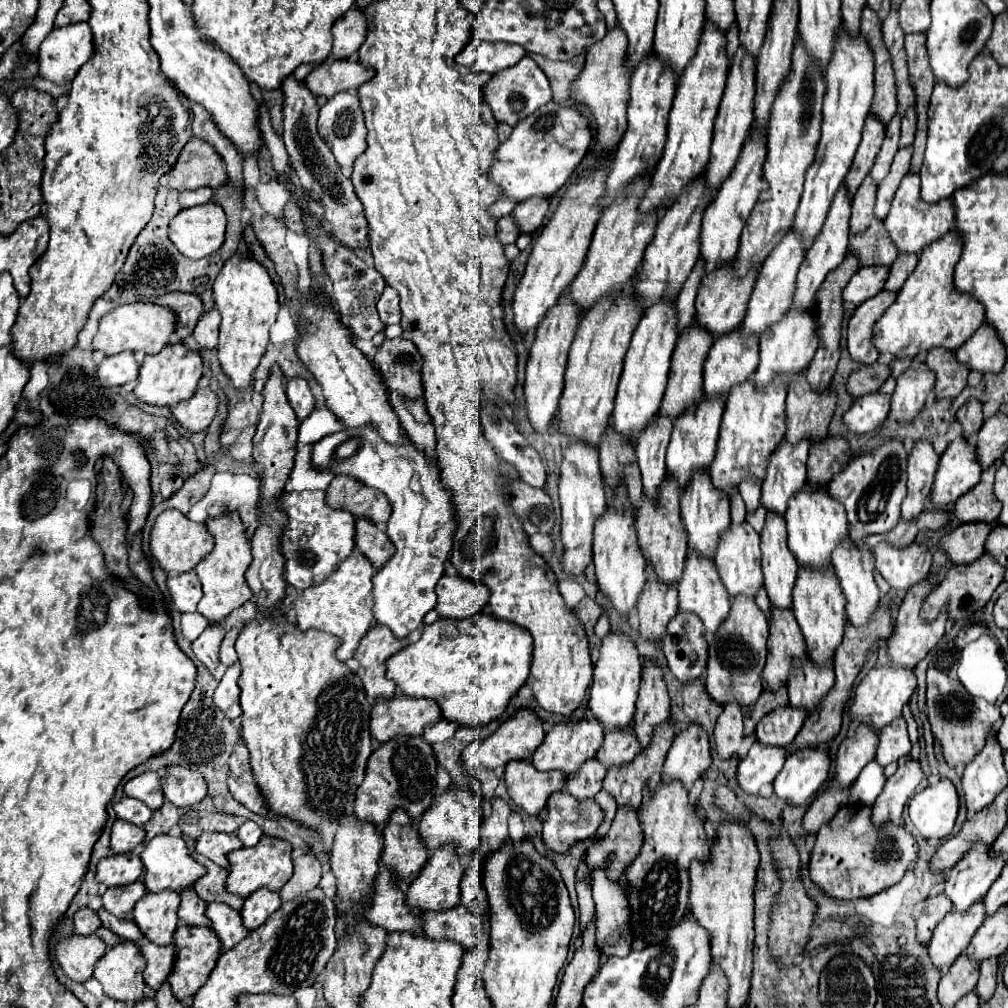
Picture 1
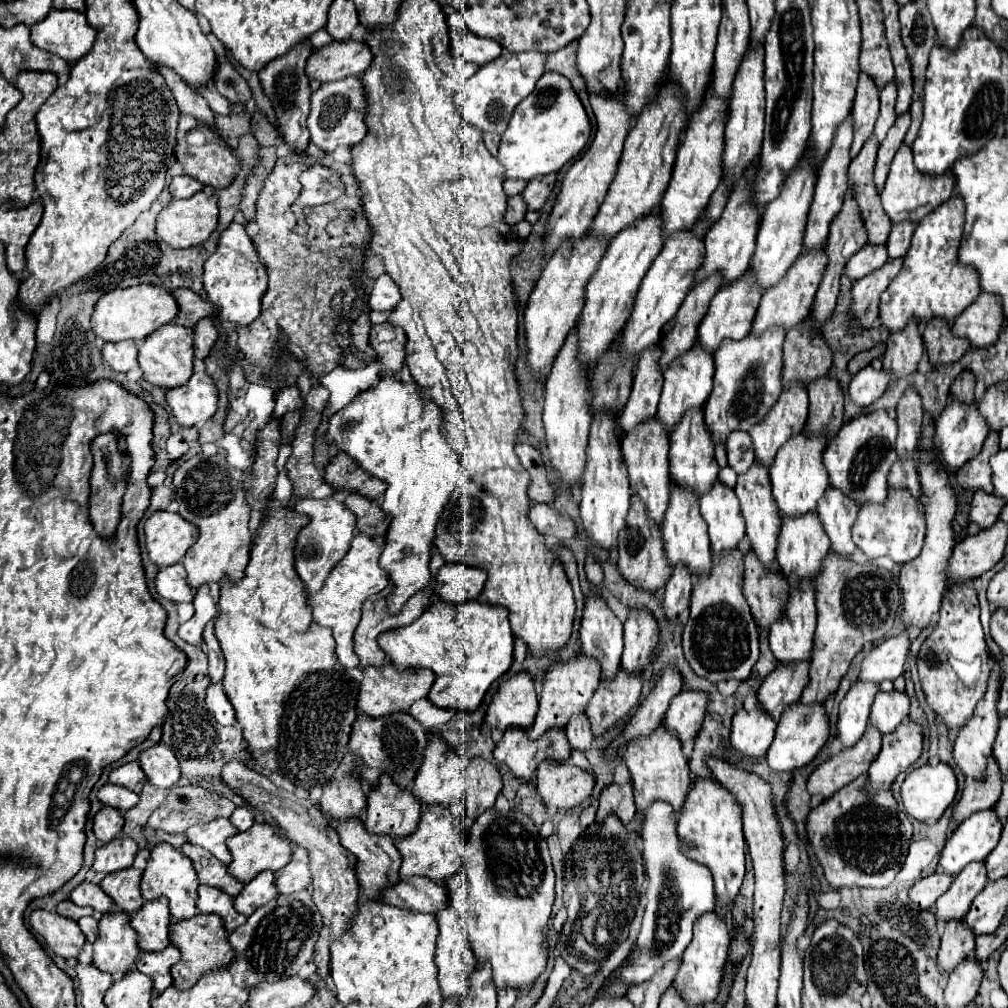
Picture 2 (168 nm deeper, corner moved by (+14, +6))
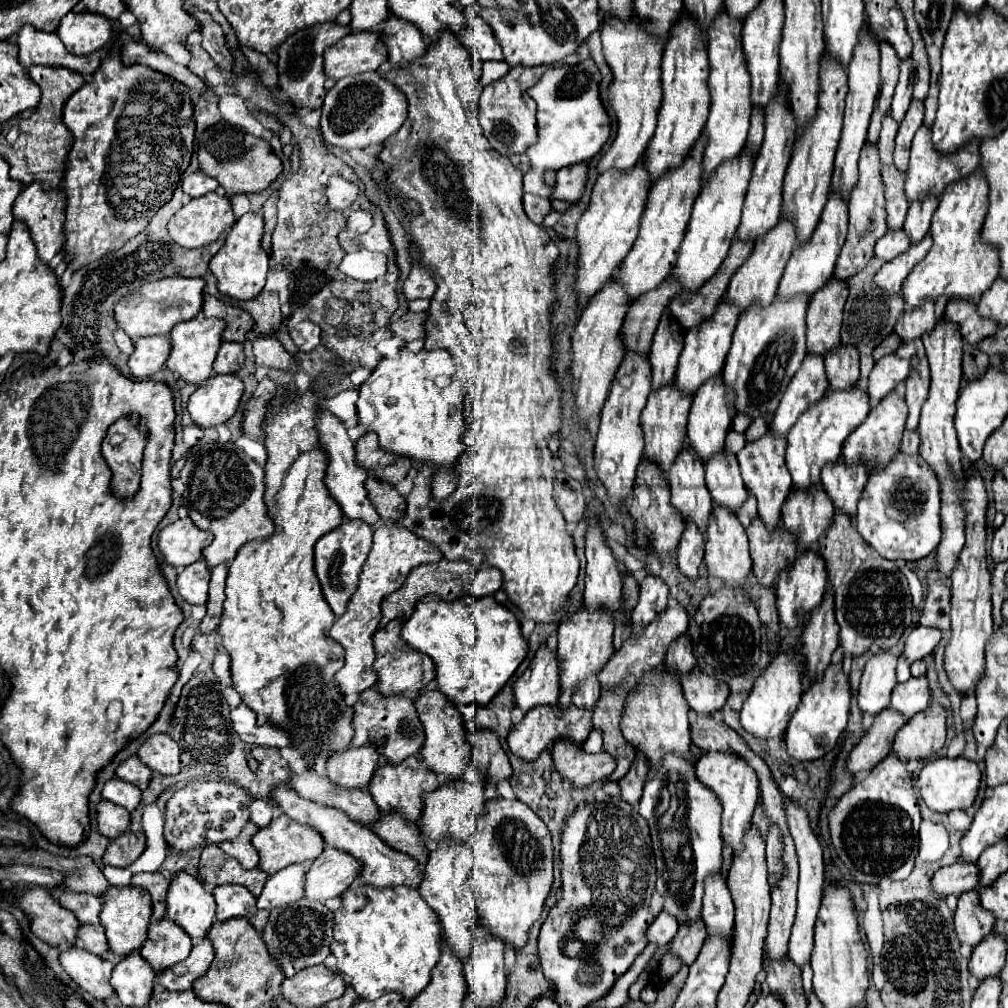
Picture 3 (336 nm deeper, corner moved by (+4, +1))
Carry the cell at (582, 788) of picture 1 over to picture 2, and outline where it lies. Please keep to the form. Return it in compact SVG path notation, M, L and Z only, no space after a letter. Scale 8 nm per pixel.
M584 713L572 717L570 725L566 725L566 737L568 737L568 741L570 741L572 751L582 751L582 753L586 753L586 751L590 749L594 735L592 735L592 731L590 731L590 723L586 721L586 715L584 715Z

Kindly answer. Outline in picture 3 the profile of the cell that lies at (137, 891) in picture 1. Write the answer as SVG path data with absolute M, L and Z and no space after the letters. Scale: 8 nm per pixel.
M154 872L154 874L136 874L132 878L134 886L140 886L144 890L148 890L152 894L152 902L154 902L154 920L162 920L166 916L166 906L164 906L164 898L168 892L168 882L172 882L170 874L162 874L162 872Z

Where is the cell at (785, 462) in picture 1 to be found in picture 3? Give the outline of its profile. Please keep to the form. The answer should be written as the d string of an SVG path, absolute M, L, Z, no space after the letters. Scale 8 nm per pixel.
M808 358L800 364L800 370L794 374L788 390L784 392L780 406L776 408L774 422L770 430L774 434L786 436L788 430L794 426L798 416L814 402L818 402L824 392L828 390L828 378L824 370L824 358Z

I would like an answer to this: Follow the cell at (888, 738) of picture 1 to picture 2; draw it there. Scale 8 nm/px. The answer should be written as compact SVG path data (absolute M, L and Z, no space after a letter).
M878 691L872 703L870 711L870 723L880 731L880 735L894 733L894 729L900 725L902 717L908 715L908 697L906 693L882 693Z

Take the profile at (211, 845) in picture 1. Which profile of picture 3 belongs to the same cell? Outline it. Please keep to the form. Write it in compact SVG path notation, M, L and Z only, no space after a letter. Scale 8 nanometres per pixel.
M248 822L244 830L232 840L232 842L222 842L220 850L224 850L228 856L236 858L244 868L256 868L258 866L258 852L252 846L252 836L258 832L258 826L254 822Z

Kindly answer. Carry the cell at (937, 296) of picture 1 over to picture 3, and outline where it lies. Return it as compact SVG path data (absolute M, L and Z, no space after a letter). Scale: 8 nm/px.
M980 168L976 170L976 174L972 174L972 178L968 178L968 182L954 182L952 186L948 186L948 190L944 190L944 198L940 198L930 226L934 244L926 258L918 262L904 280L902 294L908 308L916 308L926 298L936 300L940 294L972 300L974 296L982 296L982 292L992 286L992 282L1000 274L1000 260L996 258L996 250L992 250L992 246L984 246L984 242L980 242L980 230L986 212L988 182L984 182Z

